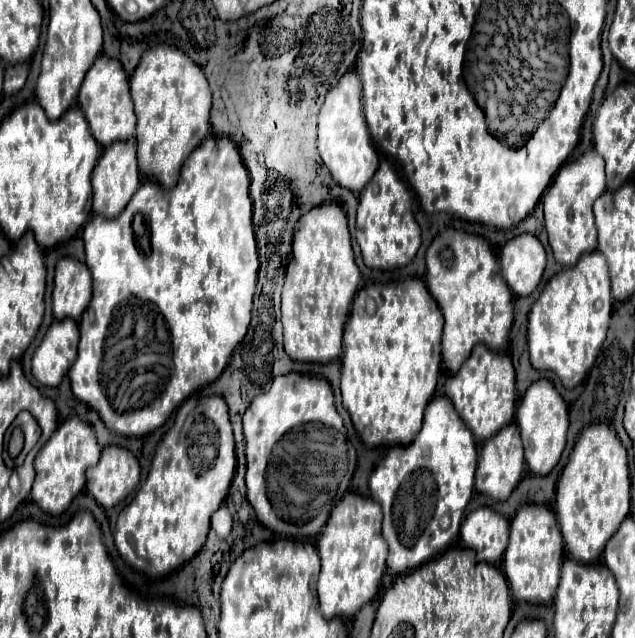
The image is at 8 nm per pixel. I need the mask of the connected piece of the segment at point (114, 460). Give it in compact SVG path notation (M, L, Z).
M120 445L102 449L100 463L86 471L86 491L104 507L120 503L140 481L140 463L134 453Z

